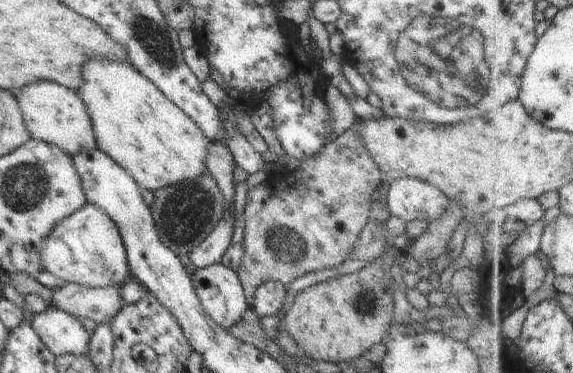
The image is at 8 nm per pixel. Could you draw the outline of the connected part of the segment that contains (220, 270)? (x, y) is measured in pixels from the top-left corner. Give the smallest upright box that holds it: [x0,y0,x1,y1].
[191,262,250,330]

